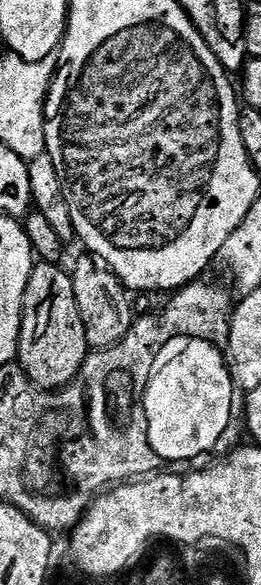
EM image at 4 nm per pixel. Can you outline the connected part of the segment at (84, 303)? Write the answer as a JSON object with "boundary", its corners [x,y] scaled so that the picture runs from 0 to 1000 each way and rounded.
{"boundary":[[[349,434],[318,436],[299,439],[291,453],[268,458],[268,470],[284,489],[284,509],[314,537],[314,557],[330,564],[330,585],[352,598],[433,595],[510,557],[510,508],[494,494],[479,492],[421,462],[406,441],[375,441]]]}

